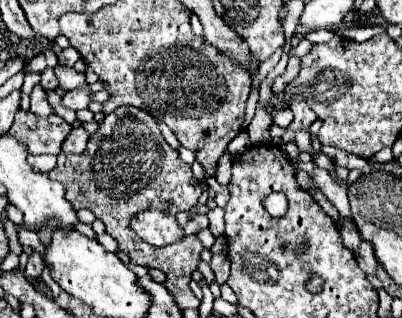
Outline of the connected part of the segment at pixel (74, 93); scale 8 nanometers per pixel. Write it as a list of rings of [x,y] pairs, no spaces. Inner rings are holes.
[[[82,86],[82,88],[70,90],[66,96],[62,96],[62,104],[70,110],[84,110],[92,102],[92,94],[94,92],[90,92],[88,86]]]

